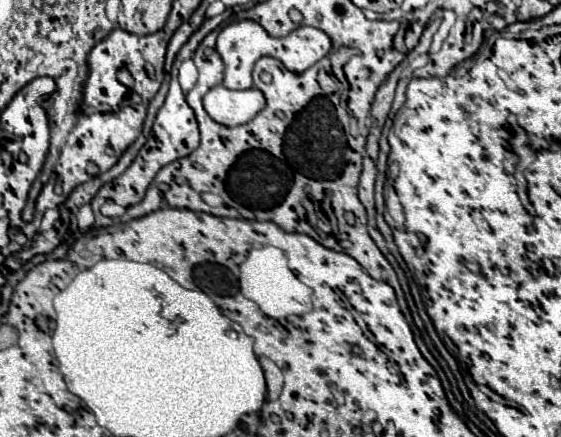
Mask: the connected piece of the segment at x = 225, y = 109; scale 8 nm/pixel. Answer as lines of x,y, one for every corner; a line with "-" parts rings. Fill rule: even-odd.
212,87
204,95
206,113
226,127
248,123
264,105
264,95
258,89
232,91
226,87

